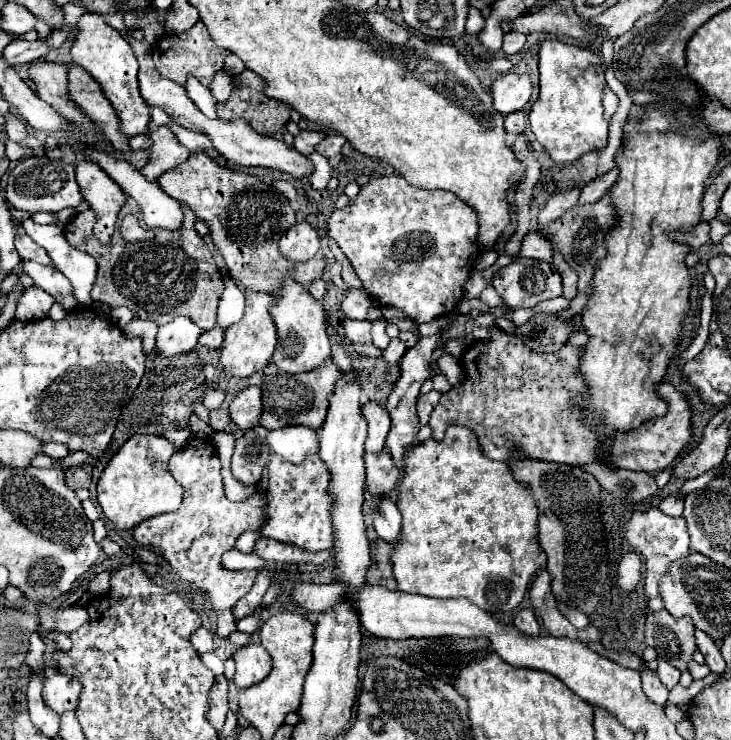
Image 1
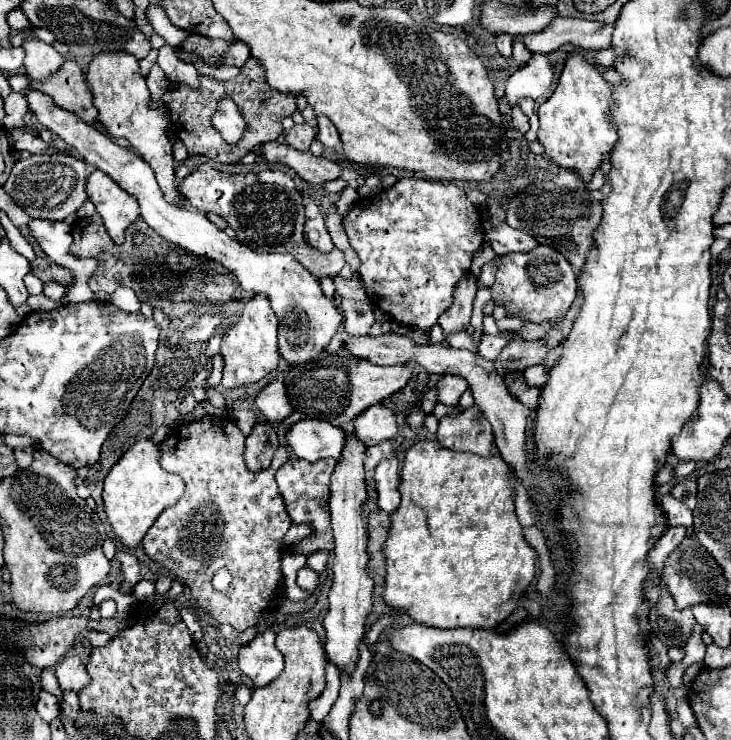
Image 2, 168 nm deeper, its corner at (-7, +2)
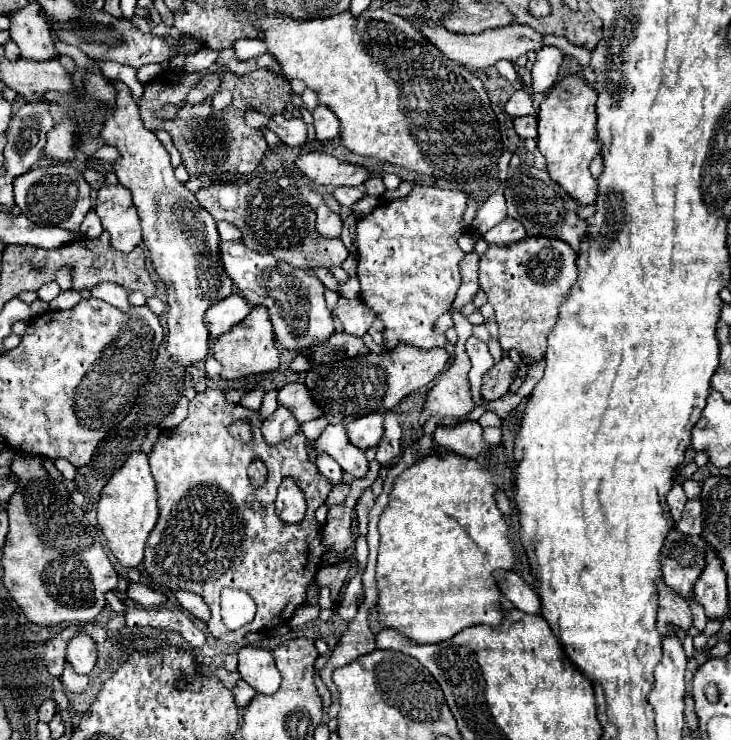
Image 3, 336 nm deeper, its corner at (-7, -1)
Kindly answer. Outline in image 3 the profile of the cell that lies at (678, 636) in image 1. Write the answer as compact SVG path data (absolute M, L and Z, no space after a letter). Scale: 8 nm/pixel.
M657 581L657 601L659 601L659 613L657 613L657 631L659 635L667 635L669 627L677 627L677 633L685 633L691 627L691 609L685 599L679 599L675 591L665 587L665 583Z

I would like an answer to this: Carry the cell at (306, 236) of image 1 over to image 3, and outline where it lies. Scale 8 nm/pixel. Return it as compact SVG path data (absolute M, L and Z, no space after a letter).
M323 203L315 209L315 213L317 213L315 227L317 227L317 231L319 231L321 237L325 237L325 239L337 239L337 237L341 237L341 217L337 213L333 213Z

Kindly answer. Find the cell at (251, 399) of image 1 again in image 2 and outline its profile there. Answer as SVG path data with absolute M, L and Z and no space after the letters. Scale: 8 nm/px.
M275 380L275 382L267 384L261 390L261 394L257 396L255 406L265 416L265 420L273 422L273 424L281 422L293 414L291 402L287 400L287 388L285 388L283 380Z

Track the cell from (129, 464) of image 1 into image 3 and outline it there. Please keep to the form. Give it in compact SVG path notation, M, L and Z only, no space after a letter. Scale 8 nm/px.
M143 451L131 453L125 465L117 469L103 487L97 503L97 521L107 539L107 547L123 567L137 567L143 561L145 541L159 517L157 499L157 483L149 471L147 455Z

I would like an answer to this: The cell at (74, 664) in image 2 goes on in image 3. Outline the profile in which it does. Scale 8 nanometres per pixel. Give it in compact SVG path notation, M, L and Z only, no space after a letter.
M77 635L67 647L67 663L79 675L89 675L97 661L97 645L89 635Z

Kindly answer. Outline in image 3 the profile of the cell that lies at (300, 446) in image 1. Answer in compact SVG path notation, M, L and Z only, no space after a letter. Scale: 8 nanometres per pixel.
M327 425L313 447L317 453L327 453L329 457L333 457L343 467L343 471L353 475L355 479L367 473L365 453L347 439L347 431L343 425Z

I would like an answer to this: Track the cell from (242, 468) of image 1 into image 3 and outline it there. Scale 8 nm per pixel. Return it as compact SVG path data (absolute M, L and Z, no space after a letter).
M279 407L261 425L261 433L269 445L277 445L277 443L289 439L291 435L295 435L297 431L299 431L299 423L291 415L291 411L287 411L285 407Z

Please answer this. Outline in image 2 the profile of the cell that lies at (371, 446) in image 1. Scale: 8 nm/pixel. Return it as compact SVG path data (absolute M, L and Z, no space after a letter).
M375 404L353 420L353 432L365 446L373 446L383 440L391 440L397 434L395 414L387 406Z

